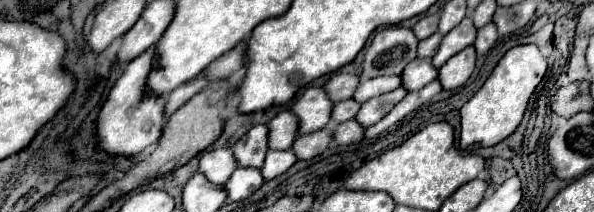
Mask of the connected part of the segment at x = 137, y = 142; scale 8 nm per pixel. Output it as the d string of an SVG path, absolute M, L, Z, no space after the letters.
M148 49L144 55L138 55L134 61L130 61L124 75L110 89L108 99L104 101L98 113L98 125L96 125L96 147L100 151L108 155L136 157L148 145L158 141L164 127L164 115L162 115L164 99L142 95L142 87L150 67L152 67L152 49Z

